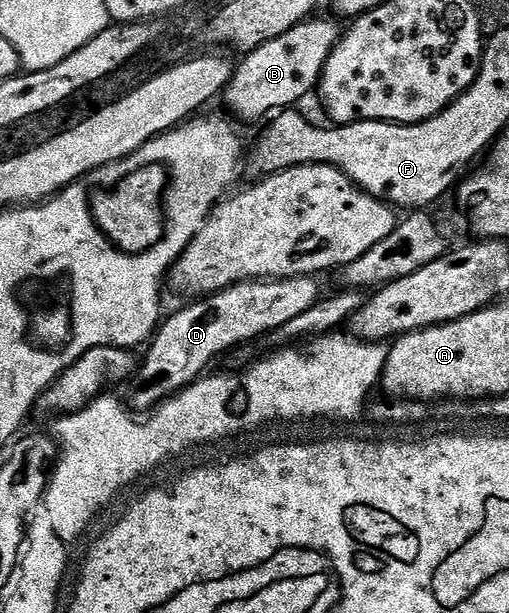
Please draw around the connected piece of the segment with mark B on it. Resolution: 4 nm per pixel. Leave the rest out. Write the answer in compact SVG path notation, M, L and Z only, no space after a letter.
M317 19L304 20L287 30L287 34L271 38L271 42L263 42L263 46L254 52L246 52L240 57L241 64L239 60L233 69L231 82L223 93L223 101L231 111L243 120L257 120L265 115L268 117L297 106L312 88L314 91L320 85L325 63L341 39L342 29L337 28L336 19Z

